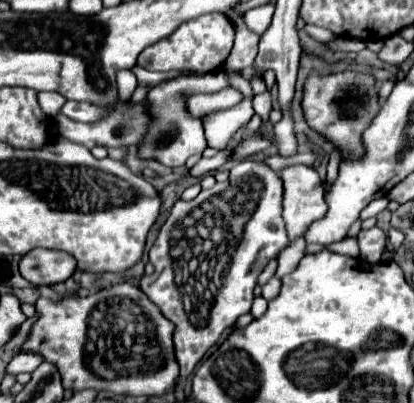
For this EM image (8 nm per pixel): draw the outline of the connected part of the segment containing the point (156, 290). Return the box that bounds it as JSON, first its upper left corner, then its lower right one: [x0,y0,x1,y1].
[139,162,289,378]

